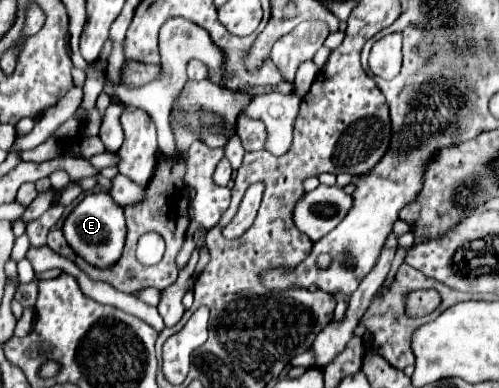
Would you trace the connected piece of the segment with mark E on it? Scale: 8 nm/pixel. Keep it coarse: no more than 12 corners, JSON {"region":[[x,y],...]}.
{"region":[[90,193],[62,231],[74,253],[98,269],[118,263],[124,209]]}

